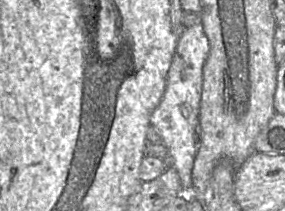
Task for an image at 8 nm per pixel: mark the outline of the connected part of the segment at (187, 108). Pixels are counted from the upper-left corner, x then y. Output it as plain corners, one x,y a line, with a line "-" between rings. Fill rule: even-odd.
201,21
183,29
168,71
165,92
150,117
150,124
158,129
163,143
168,148
168,165
178,172
183,192
191,192
192,189
192,170
198,147
203,68
209,51
209,40

